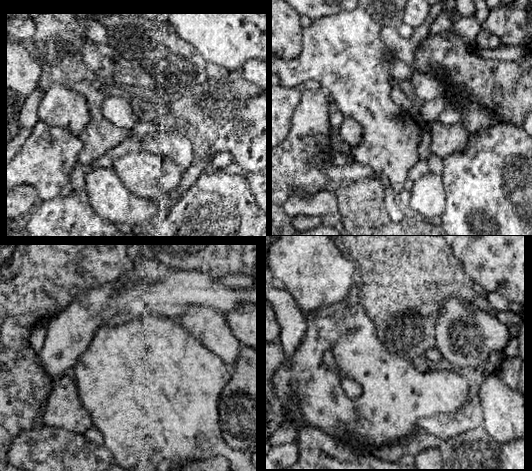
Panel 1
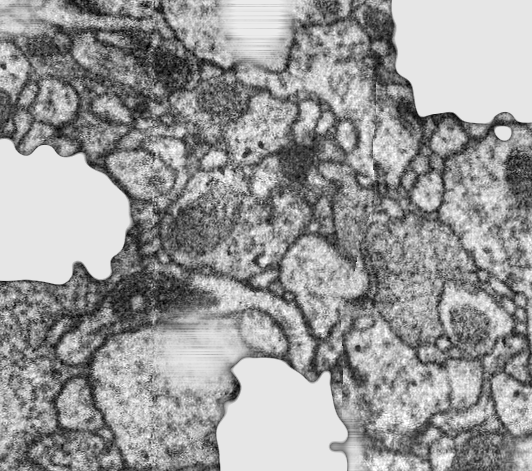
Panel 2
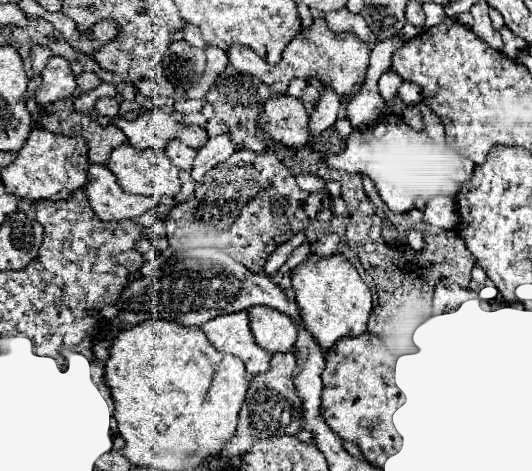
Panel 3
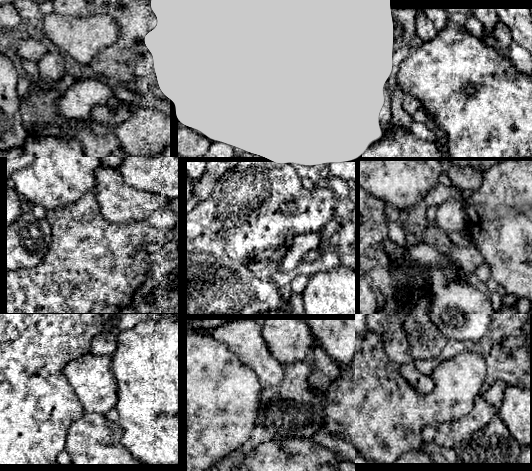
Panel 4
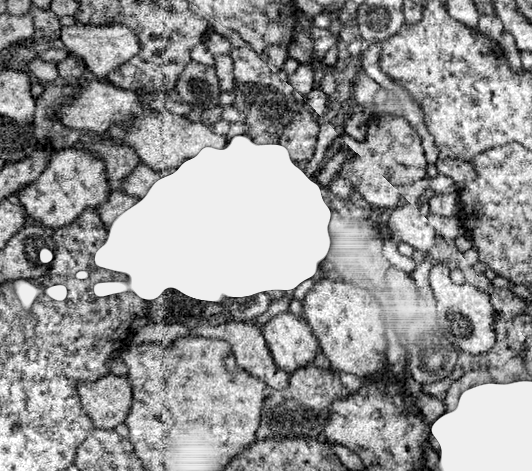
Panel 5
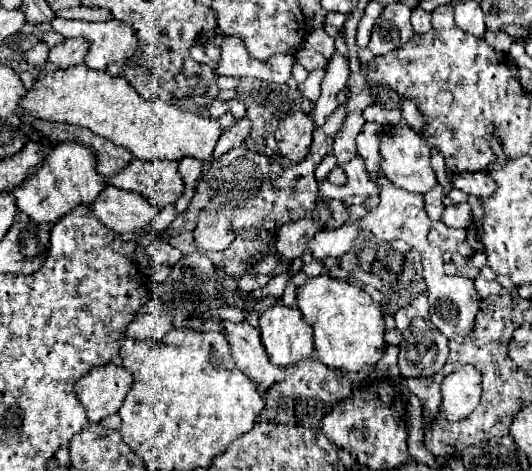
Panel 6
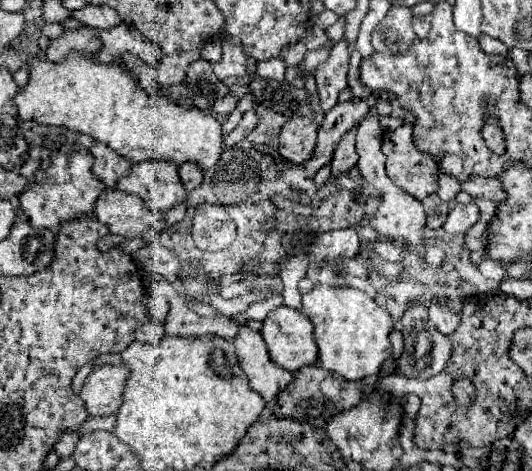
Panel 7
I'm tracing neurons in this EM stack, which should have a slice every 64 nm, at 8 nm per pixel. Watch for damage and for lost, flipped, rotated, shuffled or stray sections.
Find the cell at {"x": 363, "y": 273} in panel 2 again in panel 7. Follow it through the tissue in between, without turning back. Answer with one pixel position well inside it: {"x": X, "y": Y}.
{"x": 352, "y": 333}

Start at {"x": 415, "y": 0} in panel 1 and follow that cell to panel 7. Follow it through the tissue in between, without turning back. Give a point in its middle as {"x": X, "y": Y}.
{"x": 422, "y": 23}

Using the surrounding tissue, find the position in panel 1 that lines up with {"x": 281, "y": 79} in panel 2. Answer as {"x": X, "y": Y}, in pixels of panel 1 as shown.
{"x": 288, "y": 68}

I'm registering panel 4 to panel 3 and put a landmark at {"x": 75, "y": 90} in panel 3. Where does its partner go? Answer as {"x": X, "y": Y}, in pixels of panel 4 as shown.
{"x": 68, "y": 90}

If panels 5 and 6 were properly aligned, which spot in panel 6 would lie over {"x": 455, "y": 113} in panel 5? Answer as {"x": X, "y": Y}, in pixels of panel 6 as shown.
{"x": 463, "y": 122}

